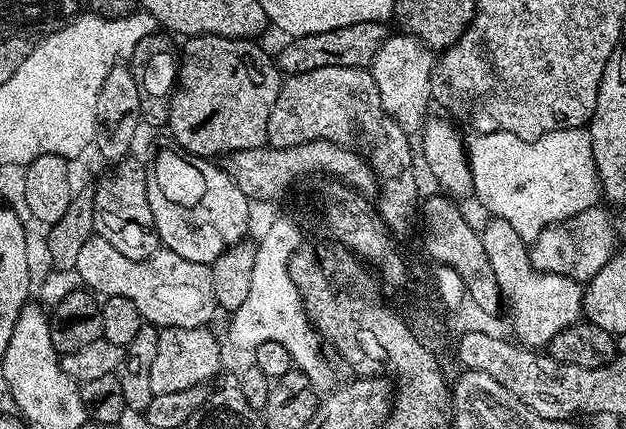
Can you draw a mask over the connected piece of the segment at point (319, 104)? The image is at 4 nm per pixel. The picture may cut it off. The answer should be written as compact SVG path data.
M329 66L328 68L316 68L316 72L300 72L299 74L291 74L285 79L280 88L280 96L276 96L276 104L272 104L272 116L268 116L268 136L267 143L276 148L292 148L296 144L304 144L312 140L332 140L332 144L340 144L349 150L356 150L358 155L366 162L369 162L376 171L377 181L382 186L382 199L376 202L376 211L381 218L386 229L390 231L395 239L401 240L410 234L410 229L415 229L416 219L420 214L420 193L418 194L418 178L414 175L414 154L416 158L416 150L410 147L411 135L404 128L400 128L400 124L396 124L396 120L392 120L392 116L388 116L388 112L384 112L384 104L380 104L380 91L376 89L376 80L371 76L369 69L365 66L357 66L356 68L340 68L339 66Z

